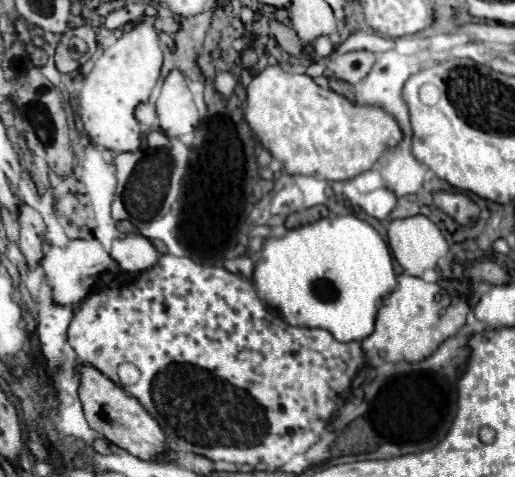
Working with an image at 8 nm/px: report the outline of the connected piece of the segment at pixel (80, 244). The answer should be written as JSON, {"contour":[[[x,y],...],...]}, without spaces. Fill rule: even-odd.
{"contour":[[[76,239],[76,241],[70,241],[66,249],[46,245],[42,269],[48,275],[48,283],[52,287],[54,301],[60,305],[78,305],[90,293],[90,289],[100,273],[104,273],[104,271],[118,273],[116,263],[112,261],[112,257],[104,251],[104,247],[96,239]],[[80,277],[86,277],[86,281],[80,283]]]}

